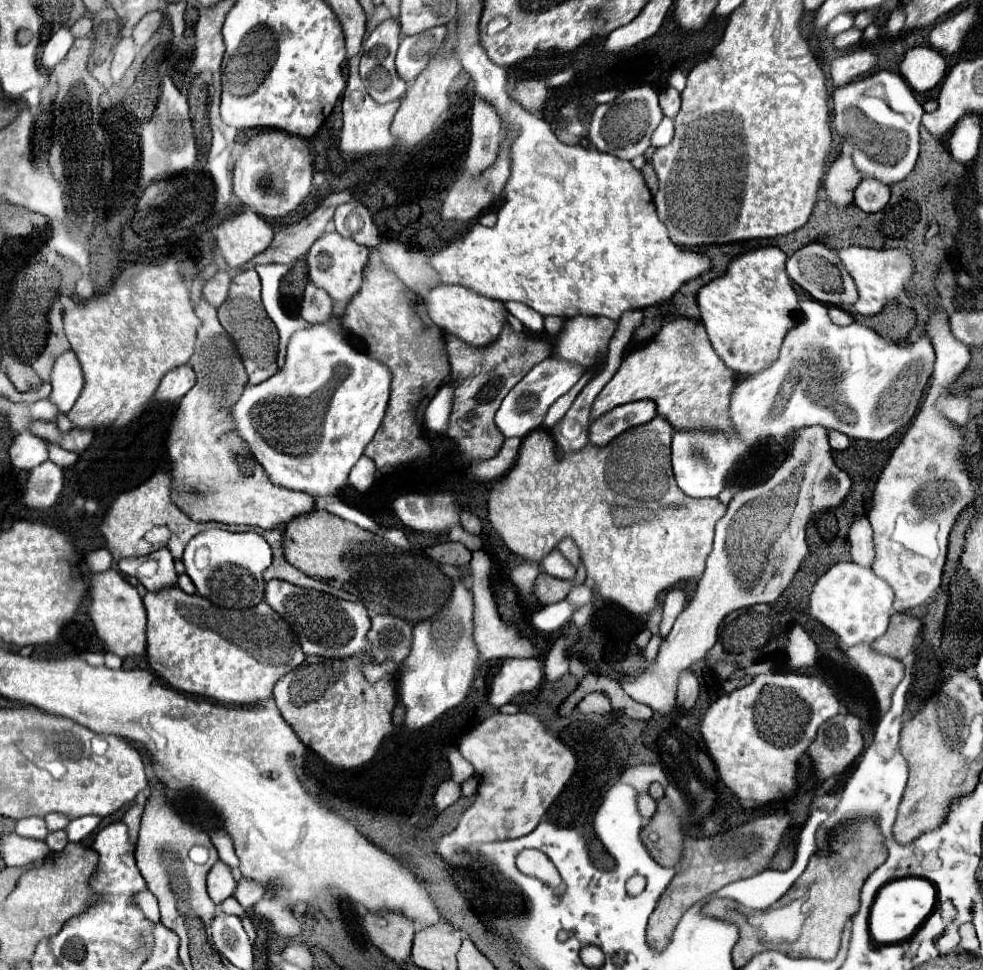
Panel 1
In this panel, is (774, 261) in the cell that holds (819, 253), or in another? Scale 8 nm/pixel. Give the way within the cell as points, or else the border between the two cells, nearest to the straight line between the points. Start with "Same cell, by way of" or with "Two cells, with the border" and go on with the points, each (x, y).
Two cells, with the border (787, 256), (787, 261), (785, 264), (787, 273)

